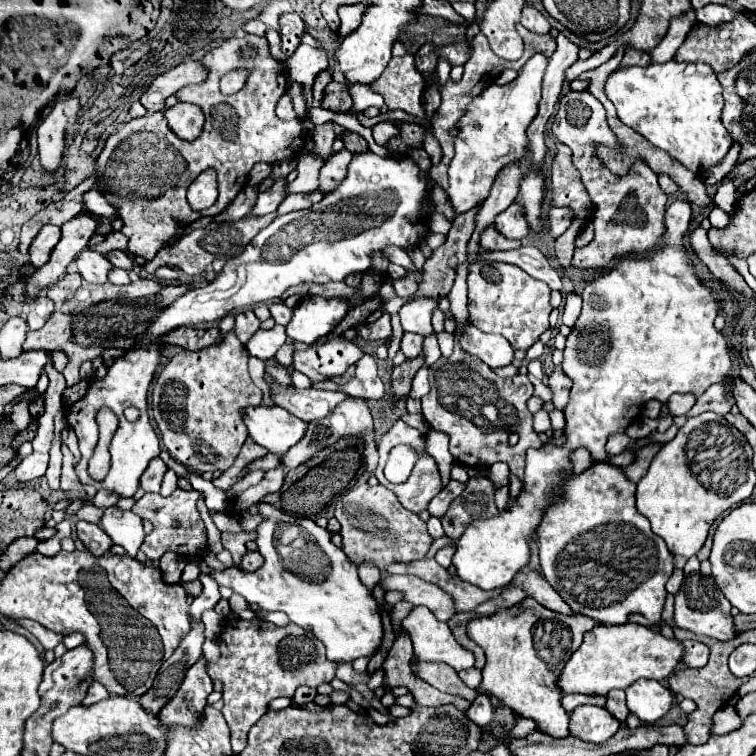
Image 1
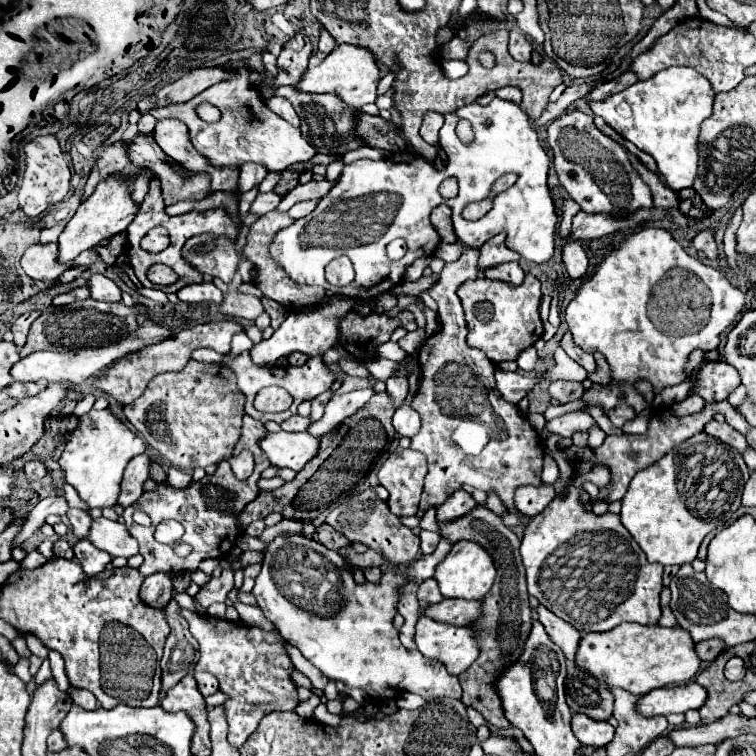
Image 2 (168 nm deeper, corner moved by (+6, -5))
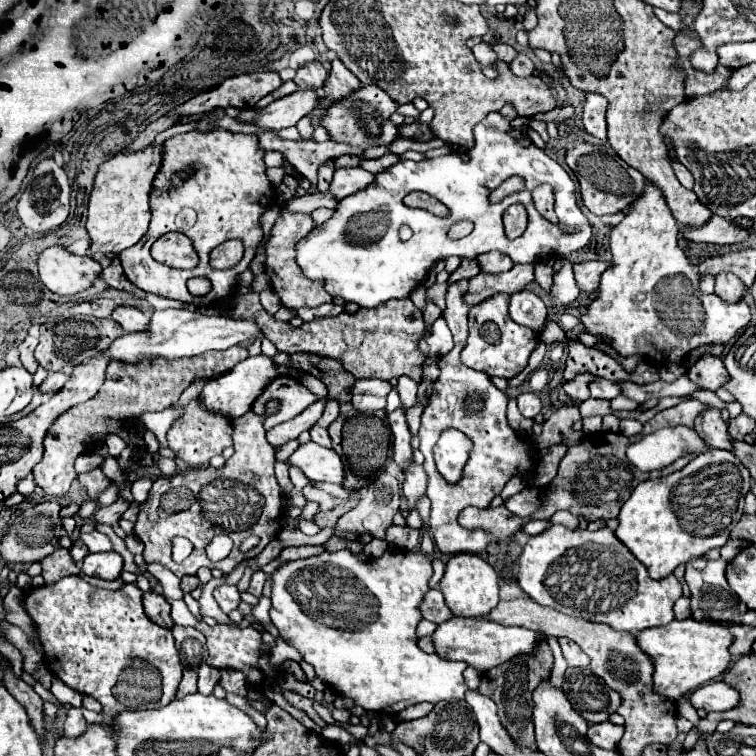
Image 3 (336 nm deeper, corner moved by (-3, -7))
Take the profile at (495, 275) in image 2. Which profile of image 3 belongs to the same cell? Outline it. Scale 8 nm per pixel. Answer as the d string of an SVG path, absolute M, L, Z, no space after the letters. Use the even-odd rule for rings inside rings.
M523 289L523 291L517 291L517 295L511 295L509 315L515 323L541 331L547 317L547 305L537 293Z

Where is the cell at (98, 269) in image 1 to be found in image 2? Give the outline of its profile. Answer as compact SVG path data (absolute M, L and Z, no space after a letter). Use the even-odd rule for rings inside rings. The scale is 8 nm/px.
M100 273L90 277L90 285L88 287L92 291L92 299L96 299L96 301L106 301L106 303L122 301L120 287L112 279L108 279L108 277L100 275Z

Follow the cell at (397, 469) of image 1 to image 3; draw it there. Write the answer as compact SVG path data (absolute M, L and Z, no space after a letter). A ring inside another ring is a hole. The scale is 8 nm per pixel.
M469 279L459 281L449 285L447 291L447 309L443 311L443 317L453 333L453 349L445 355L439 357L437 367L439 367L439 377L433 381L433 393L429 397L429 403L423 411L421 417L421 427L419 427L419 439L421 439L421 453L425 455L425 471L429 475L429 489L427 497L431 501L431 525L429 533L435 539L435 545L439 547L441 553L483 553L489 545L489 535L483 529L465 529L457 523L457 515L461 509L475 505L475 507L487 507L493 497L497 497L503 487L507 485L509 479L513 477L529 477L533 475L533 467L537 461L539 451L535 445L527 439L521 437L507 421L507 395L499 391L491 377L485 371L475 371L469 369L461 363L459 353L465 347L467 341L467 313L469 307L463 303L463 295L467 295ZM445 429L459 429L465 433L473 449L469 453L469 459L463 467L463 477L451 485L451 491L445 491L445 479L437 471L435 457L433 457L433 447L441 433Z

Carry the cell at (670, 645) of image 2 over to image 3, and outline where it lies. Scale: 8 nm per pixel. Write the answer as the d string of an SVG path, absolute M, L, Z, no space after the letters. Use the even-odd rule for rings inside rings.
M691 617L685 621L671 621L663 627L649 627L637 633L637 645L653 663L653 691L667 699L681 699L695 687L701 687L721 677L729 665L729 645L733 635L719 625L703 625Z

